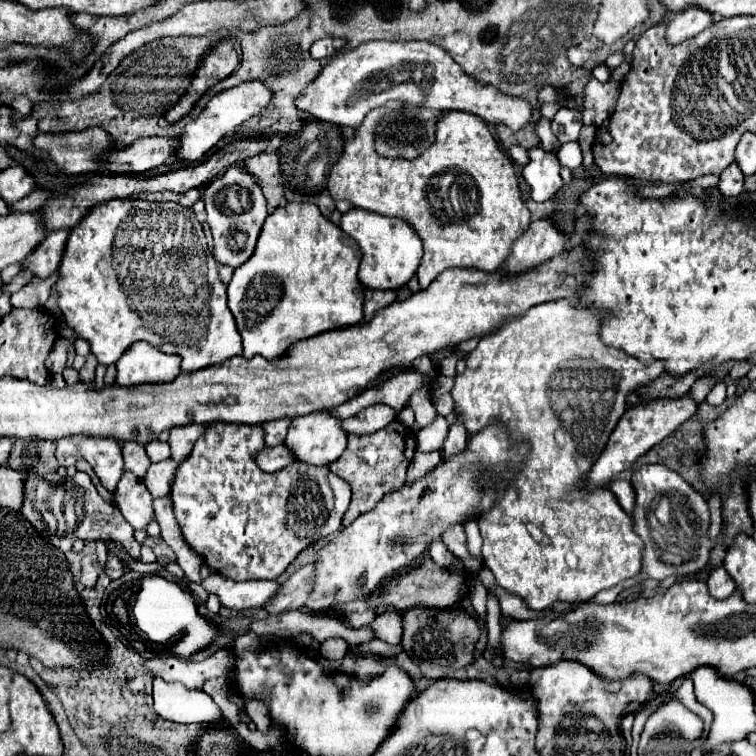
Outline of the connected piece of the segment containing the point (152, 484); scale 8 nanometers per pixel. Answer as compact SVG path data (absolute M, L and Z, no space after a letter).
M166 459L162 463L152 463L146 477L144 477L144 485L150 491L150 495L156 497L164 497L170 493L172 481L174 481L174 473L178 469L178 463L172 459Z

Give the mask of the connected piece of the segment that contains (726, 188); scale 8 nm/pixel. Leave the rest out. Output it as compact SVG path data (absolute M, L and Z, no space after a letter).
M736 163L728 165L722 175L720 175L720 183L718 183L720 193L726 199L736 199L742 191L744 191L744 175L740 171L740 167Z

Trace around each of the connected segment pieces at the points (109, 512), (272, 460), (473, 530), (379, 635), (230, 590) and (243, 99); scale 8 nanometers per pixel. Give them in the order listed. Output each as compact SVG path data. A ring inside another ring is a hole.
M86 483L86 485L78 485L78 487L84 487L84 495L86 495L84 517L76 525L74 533L66 533L66 535L50 533L50 537L54 537L54 547L60 551L70 551L70 547L76 539L82 539L82 541L110 539L114 543L120 543L134 561L140 561L140 543L136 543L134 529L132 529L132 525L128 525L128 521L124 521L122 513L114 505L104 503L102 497L98 497L98 499L90 497L90 495L98 495L92 485ZM100 503L106 505L104 511L98 509Z
M276 445L276 447L264 447L258 455L256 455L256 465L262 469L262 471L268 471L268 473L274 473L274 471L280 471L284 469L286 465L294 463L292 459L292 453L288 449L284 449L284 445Z
M468 517L464 523L464 533L466 533L466 539L468 539L468 549L472 555L480 555L480 549L482 549L482 537L480 537L480 531L478 531L478 523L474 517Z
M386 611L370 623L370 629L376 639L388 645L398 645L402 637L402 615L394 611Z
M210 573L201 583L208 593L214 593L222 607L244 611L252 607L262 607L272 595L276 595L276 581L232 581L228 577L220 577L218 573Z
M262 81L242 83L242 85L236 85L232 89L226 89L218 95L214 95L208 101L208 105L200 111L200 115L182 127L182 131L178 135L178 145L176 145L174 157L178 161L190 161L190 163L202 159L202 155L208 153L212 147L216 147L228 131L234 131L246 119L250 119L252 115L258 115L268 103L270 103L270 91Z

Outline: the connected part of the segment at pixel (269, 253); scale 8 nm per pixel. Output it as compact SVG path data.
M288 203L286 207L278 207L264 223L254 255L244 265L240 265L240 269L234 271L232 281L228 283L228 307L236 319L236 327L242 335L242 341L244 341L244 357L252 359L254 355L262 355L264 359L276 359L276 357L282 357L288 351L288 347L294 345L296 341L302 341L302 339L308 339L308 337L314 337L314 335L320 335L326 331L358 325L362 321L362 301L364 301L364 289L356 277L358 265L360 265L360 251L350 247L350 243L344 241L342 229L336 227L330 219L326 219L316 205L312 205L312 203Z

